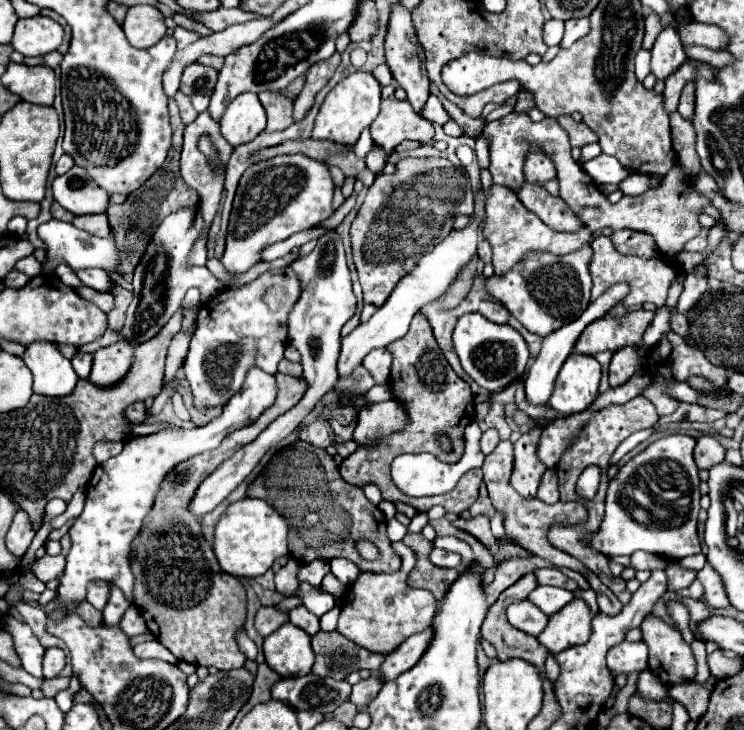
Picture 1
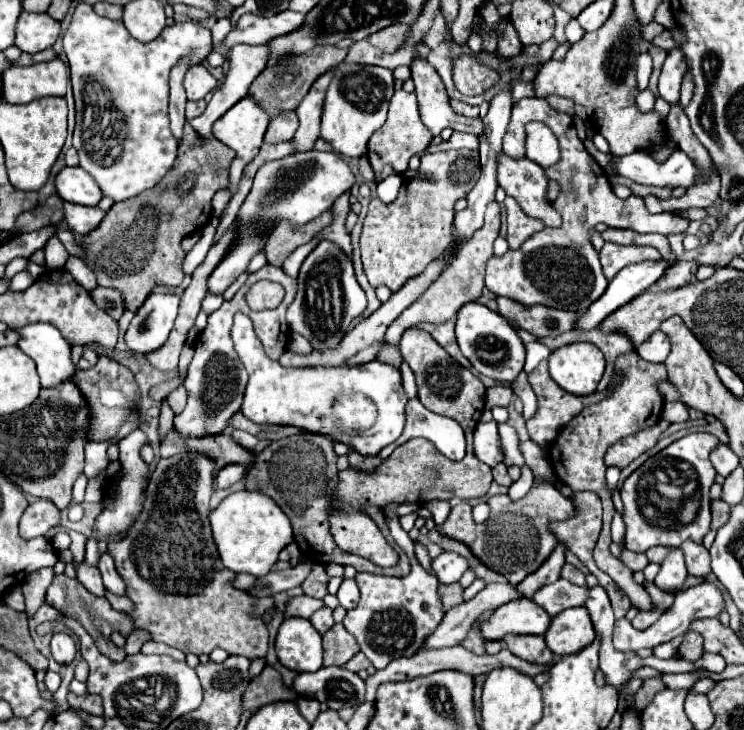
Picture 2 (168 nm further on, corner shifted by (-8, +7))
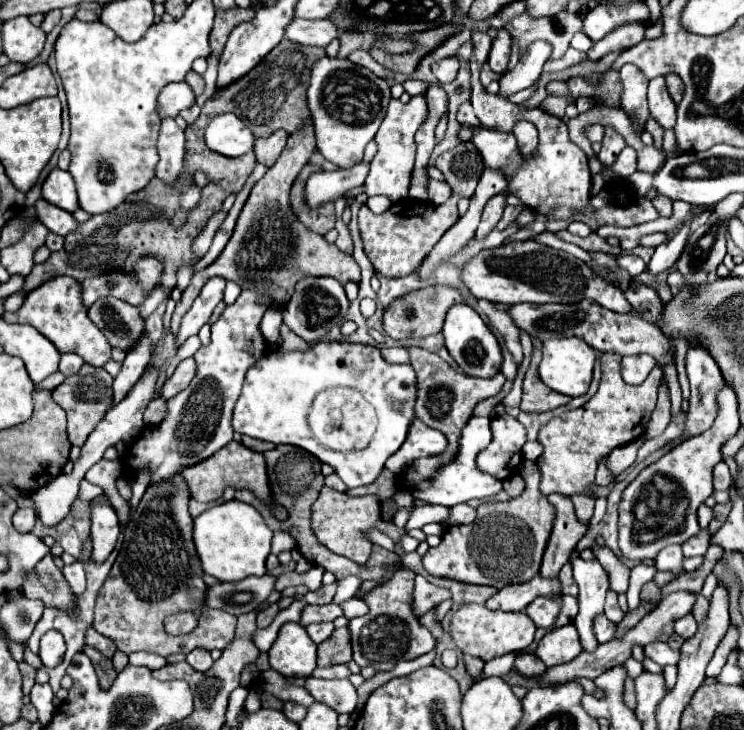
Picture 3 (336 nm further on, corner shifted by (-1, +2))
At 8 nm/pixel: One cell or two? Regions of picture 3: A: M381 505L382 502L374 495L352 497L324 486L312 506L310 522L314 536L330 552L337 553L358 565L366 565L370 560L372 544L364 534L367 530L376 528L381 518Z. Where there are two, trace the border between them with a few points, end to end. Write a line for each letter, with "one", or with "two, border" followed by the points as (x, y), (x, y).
A: one

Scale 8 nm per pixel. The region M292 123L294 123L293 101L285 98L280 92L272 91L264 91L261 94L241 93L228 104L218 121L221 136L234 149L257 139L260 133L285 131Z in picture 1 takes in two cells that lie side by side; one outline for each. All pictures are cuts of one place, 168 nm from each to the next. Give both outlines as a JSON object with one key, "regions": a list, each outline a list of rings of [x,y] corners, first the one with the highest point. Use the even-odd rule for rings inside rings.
{"regions":[[[[264,91],[258,94],[267,115],[266,133],[281,132],[294,123],[293,101],[280,92]]],[[[258,94],[238,95],[225,108],[218,124],[221,136],[234,149],[257,139],[267,126],[267,115]]]]}

